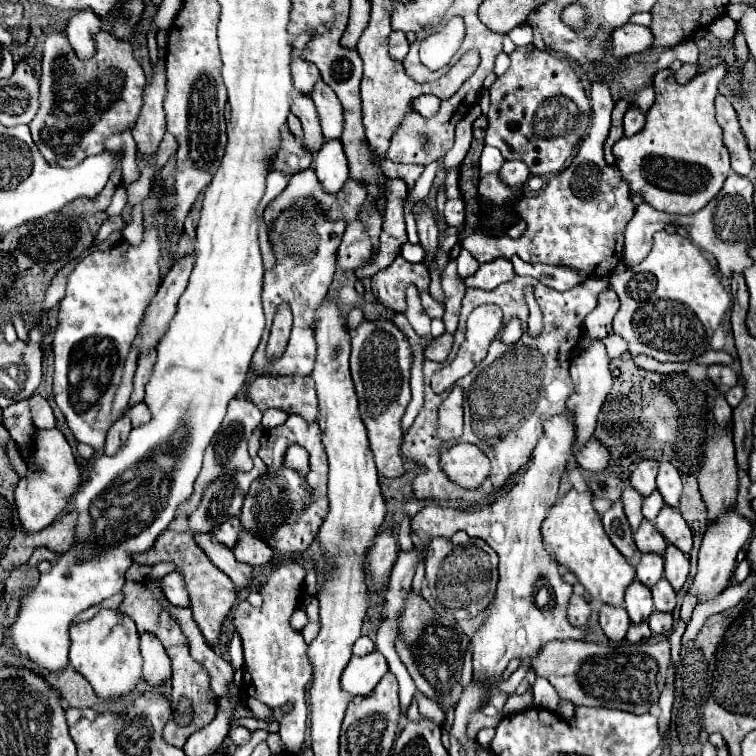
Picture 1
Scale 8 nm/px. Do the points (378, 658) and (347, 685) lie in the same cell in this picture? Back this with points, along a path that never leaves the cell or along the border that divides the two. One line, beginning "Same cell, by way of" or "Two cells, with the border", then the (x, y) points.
Same cell, by way of (361, 669)

